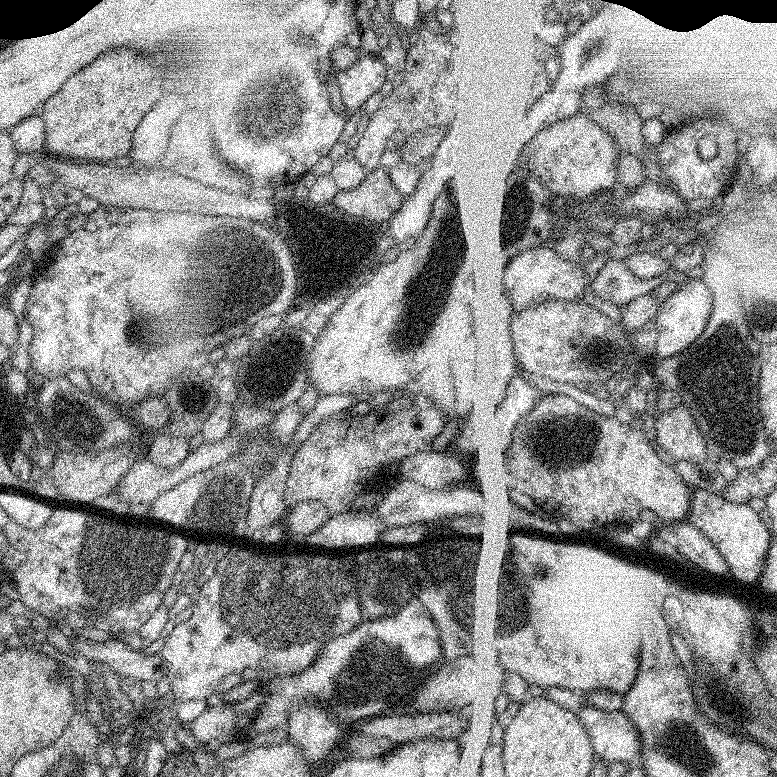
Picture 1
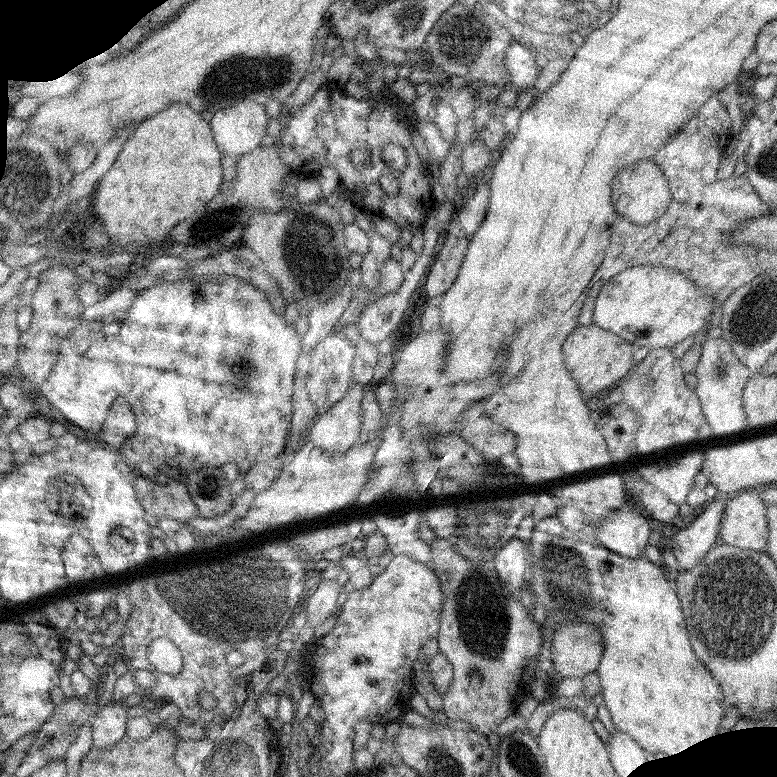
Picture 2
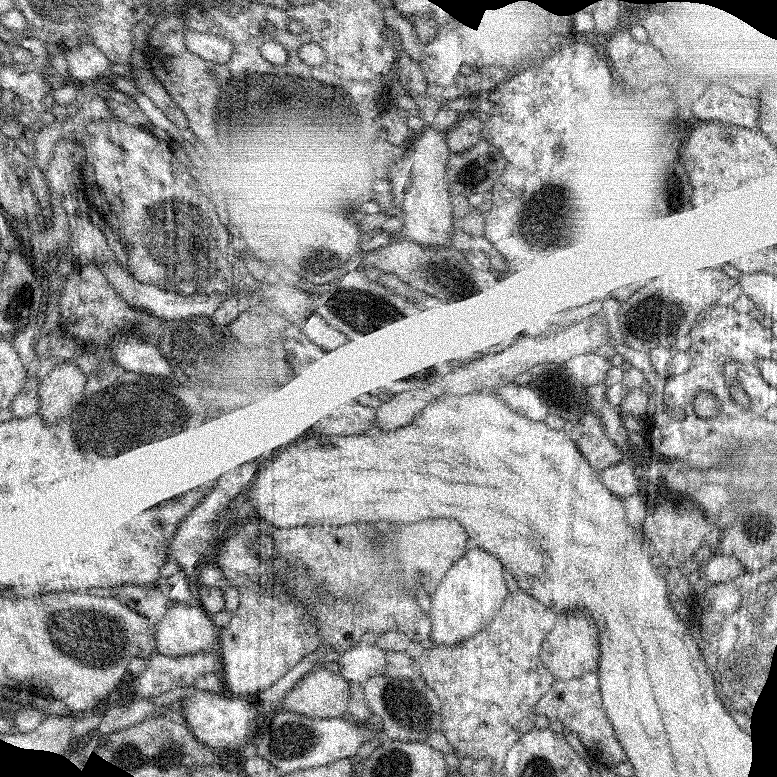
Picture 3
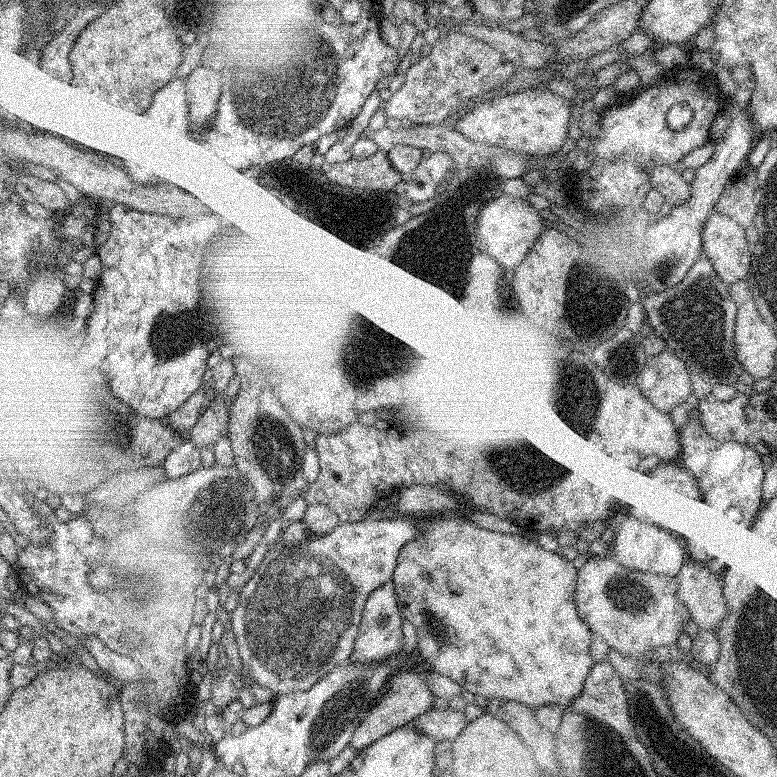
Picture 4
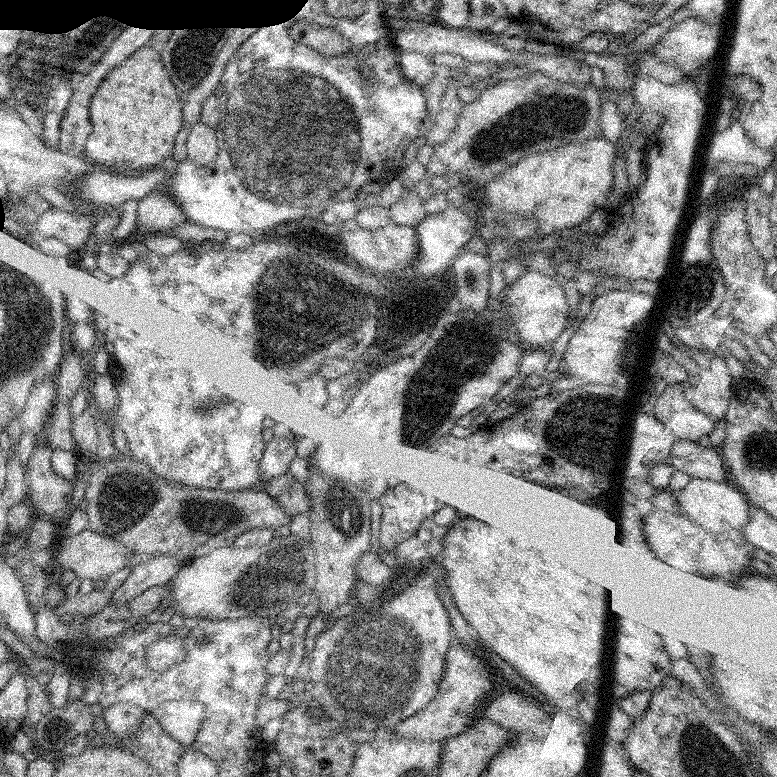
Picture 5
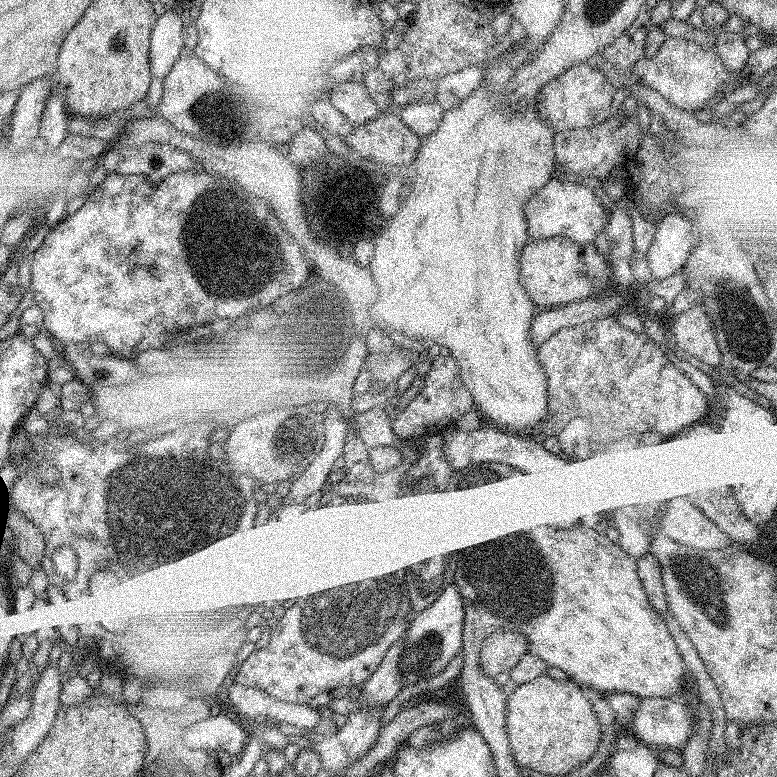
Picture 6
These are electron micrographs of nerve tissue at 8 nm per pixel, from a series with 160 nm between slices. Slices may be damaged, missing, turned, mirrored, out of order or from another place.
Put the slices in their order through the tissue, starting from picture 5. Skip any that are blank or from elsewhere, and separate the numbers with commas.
5, 4, 1, 6, 3, 2

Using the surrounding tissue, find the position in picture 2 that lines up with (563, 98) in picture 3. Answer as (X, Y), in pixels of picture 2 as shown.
(116, 396)

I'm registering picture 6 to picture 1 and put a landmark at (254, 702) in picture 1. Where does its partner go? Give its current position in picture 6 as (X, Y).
(327, 712)

